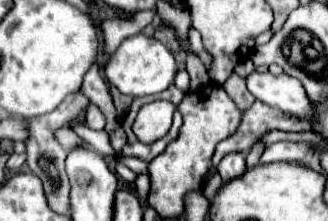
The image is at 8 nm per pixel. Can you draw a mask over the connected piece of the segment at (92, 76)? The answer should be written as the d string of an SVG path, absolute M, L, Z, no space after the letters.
M94 63L90 67L90 71L84 75L84 83L80 87L80 91L94 103L98 105L98 109L102 111L102 115L106 117L106 131L110 133L112 129L118 129L122 125L122 119L118 117L116 109L114 109L114 103L112 103L112 97L108 93L108 87L104 83L104 79L100 77L98 73L98 65Z

